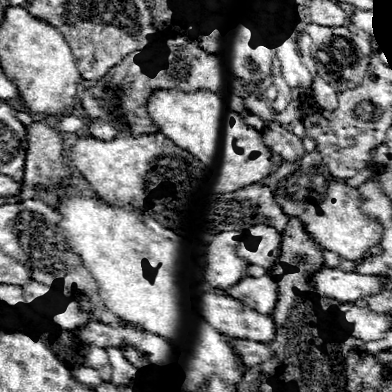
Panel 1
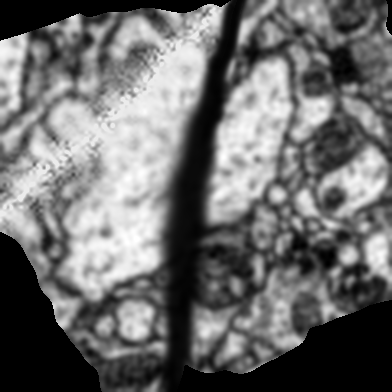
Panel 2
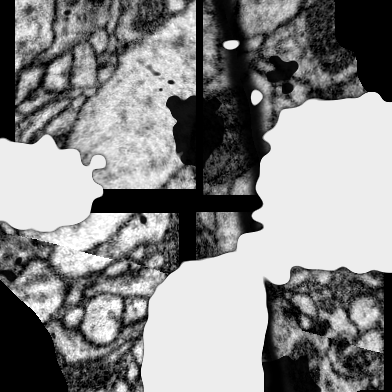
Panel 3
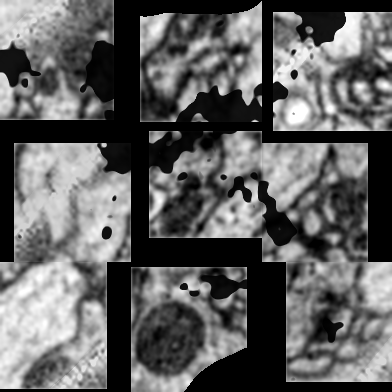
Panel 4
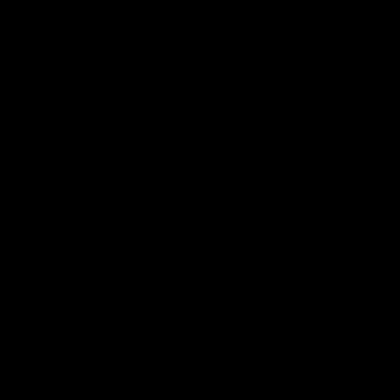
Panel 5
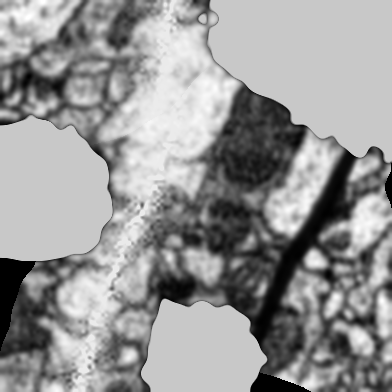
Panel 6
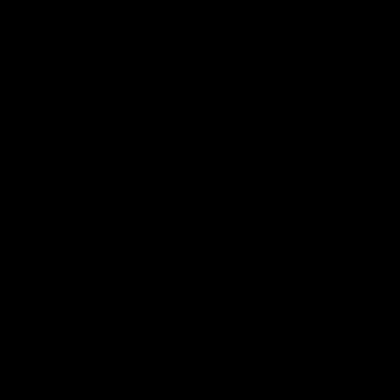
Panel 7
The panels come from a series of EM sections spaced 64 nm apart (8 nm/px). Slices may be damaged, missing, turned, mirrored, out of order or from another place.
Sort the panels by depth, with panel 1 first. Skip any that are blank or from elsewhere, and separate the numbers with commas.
1, 2, 3, 6, 4

